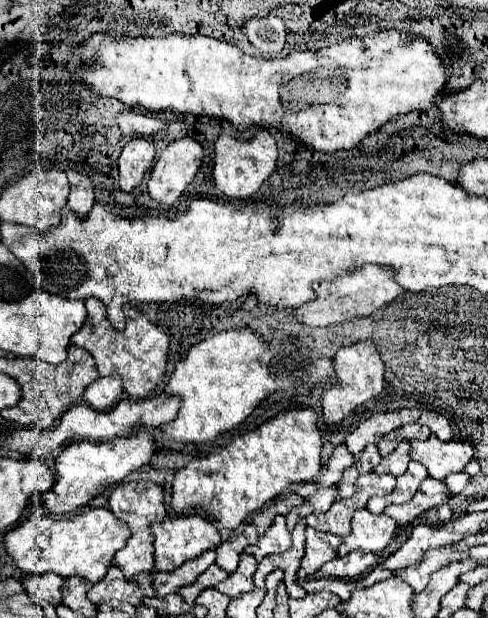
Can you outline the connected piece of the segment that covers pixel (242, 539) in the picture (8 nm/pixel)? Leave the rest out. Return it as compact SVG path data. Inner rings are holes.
M253 522L245 524L245 530L243 530L241 534L233 536L231 540L223 542L223 544L217 548L217 560L215 560L215 564L221 566L221 568L227 570L227 572L235 572L235 568L237 568L237 564L239 564L239 556L243 554L245 546L255 544L257 538L259 538L259 532L257 532L255 524L253 524Z

